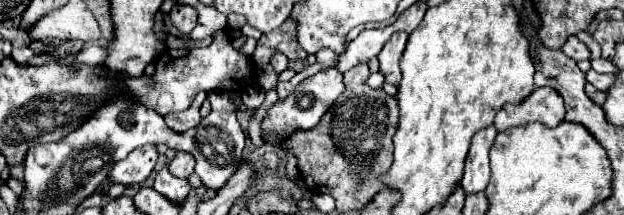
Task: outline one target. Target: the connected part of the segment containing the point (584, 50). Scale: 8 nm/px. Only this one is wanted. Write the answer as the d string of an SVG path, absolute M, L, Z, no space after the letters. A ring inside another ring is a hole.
M571 36L567 42L565 42L565 48L563 48L563 52L569 56L569 58L573 58L575 62L581 62L581 60L589 60L589 48L577 38L577 36Z

